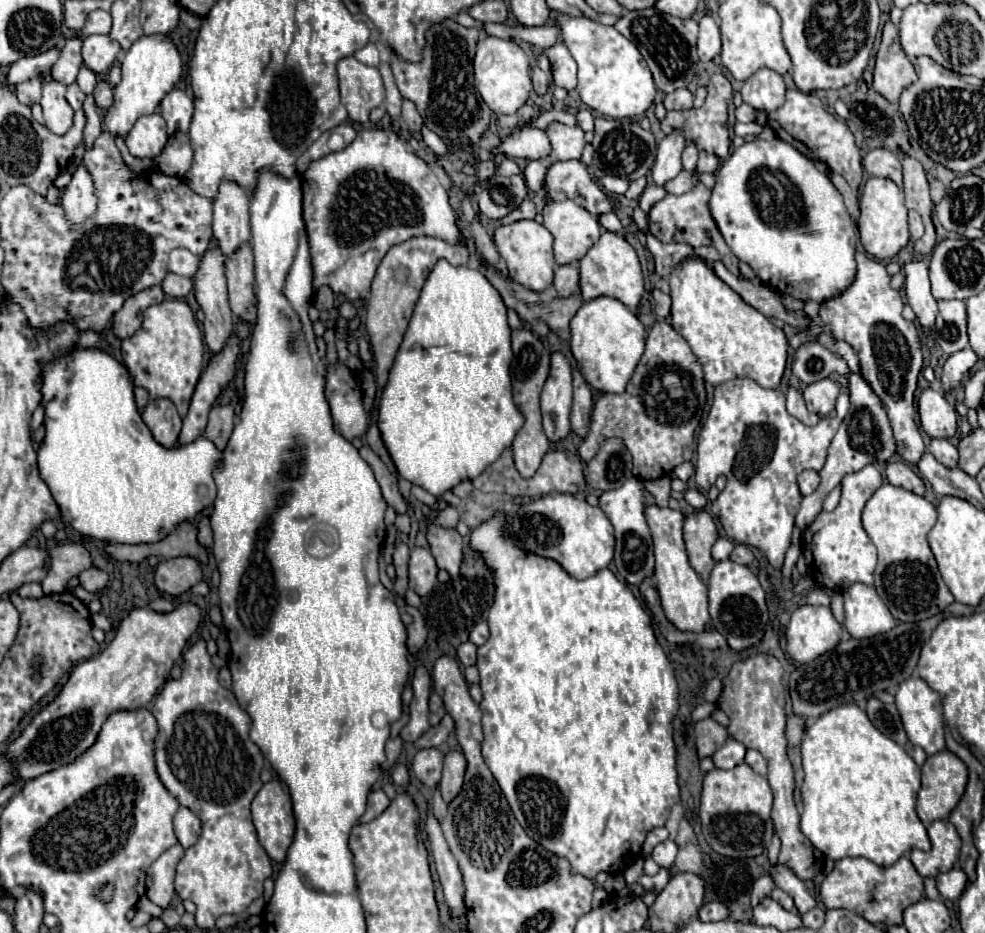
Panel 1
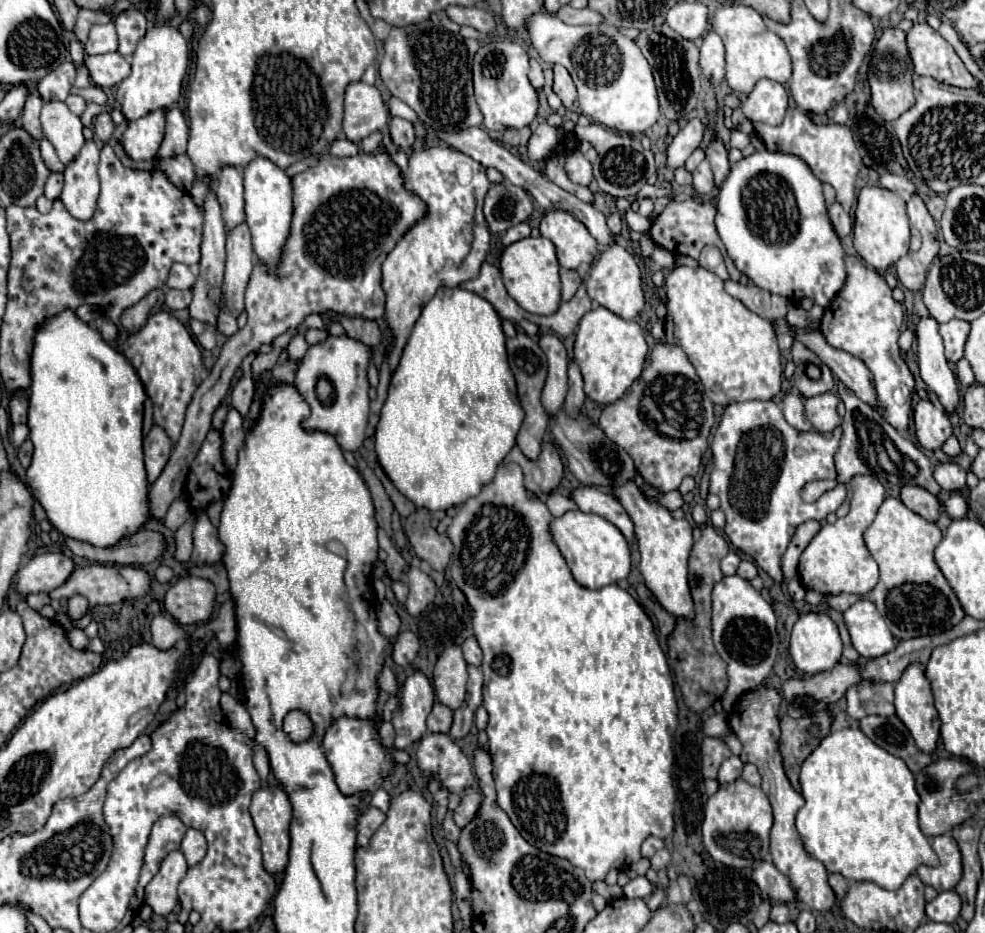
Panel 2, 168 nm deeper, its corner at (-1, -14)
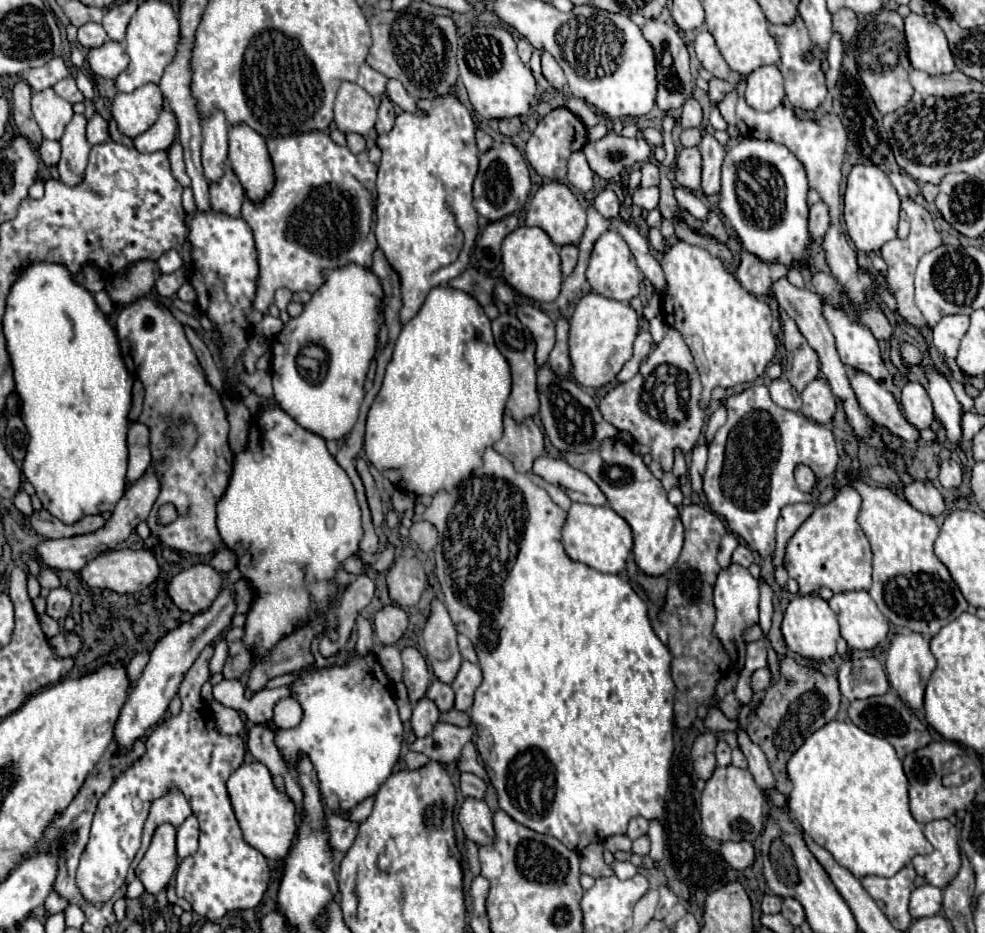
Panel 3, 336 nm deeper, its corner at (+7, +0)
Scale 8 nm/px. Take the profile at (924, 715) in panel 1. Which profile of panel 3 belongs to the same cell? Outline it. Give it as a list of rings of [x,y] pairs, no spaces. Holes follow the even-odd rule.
[[[897,632],[893,634],[889,648],[887,648],[887,658],[885,658],[885,668],[887,668],[887,678],[893,690],[899,694],[901,700],[905,700],[913,710],[923,708],[923,696],[925,696],[925,686],[935,670],[937,660],[929,650],[929,640],[923,638],[919,632]]]

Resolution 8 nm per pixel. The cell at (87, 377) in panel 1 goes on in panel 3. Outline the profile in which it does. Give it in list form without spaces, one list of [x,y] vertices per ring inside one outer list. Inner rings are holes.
[[[31,262],[19,272],[19,280],[7,294],[3,336],[7,336],[15,390],[23,404],[21,420],[29,432],[23,474],[35,486],[43,508],[65,524],[75,524],[89,514],[111,512],[125,488],[125,438],[133,378],[121,360],[115,330],[99,310],[93,294],[79,286],[63,264]]]

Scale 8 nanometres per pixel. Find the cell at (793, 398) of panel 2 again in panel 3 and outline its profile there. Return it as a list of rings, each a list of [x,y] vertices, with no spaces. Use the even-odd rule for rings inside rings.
[[[785,378],[773,380],[769,384],[769,392],[771,392],[773,402],[779,404],[781,408],[787,408],[787,410],[793,410],[793,412],[797,412],[801,408],[801,398],[795,392],[795,388],[789,384],[789,380],[785,380]]]

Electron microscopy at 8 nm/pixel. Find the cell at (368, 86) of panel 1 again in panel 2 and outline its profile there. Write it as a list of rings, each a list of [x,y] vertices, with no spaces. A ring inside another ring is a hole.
[[[351,82],[345,90],[345,136],[359,144],[375,130],[383,130],[389,120],[389,108],[385,106],[377,86],[365,82]]]

